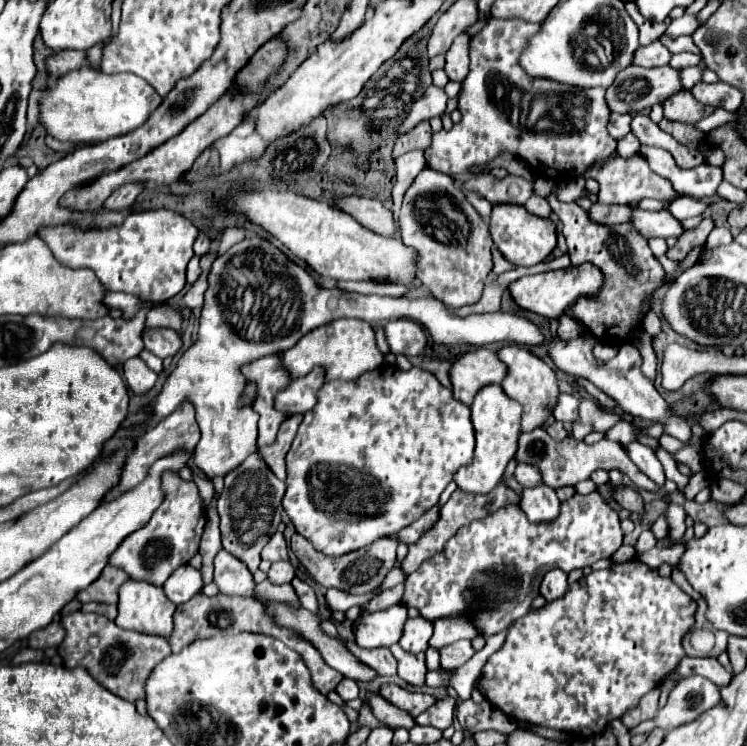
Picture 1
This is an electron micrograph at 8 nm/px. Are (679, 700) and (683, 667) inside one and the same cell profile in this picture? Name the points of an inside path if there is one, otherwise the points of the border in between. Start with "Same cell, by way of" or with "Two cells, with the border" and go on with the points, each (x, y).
Two cells, with the border (684, 677), (699, 676), (701, 678), (706, 678), (709, 679), (712, 683), (715, 683), (720, 688)

